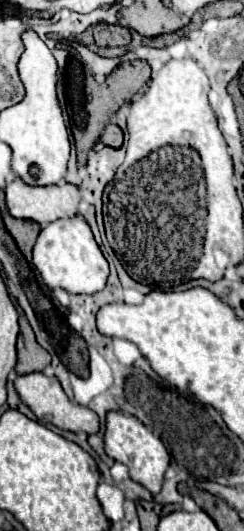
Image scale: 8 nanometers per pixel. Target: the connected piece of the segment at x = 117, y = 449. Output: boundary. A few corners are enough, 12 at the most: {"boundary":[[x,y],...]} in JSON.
{"boundary":[[108,412],[106,454],[160,492],[170,454],[138,418]]}

